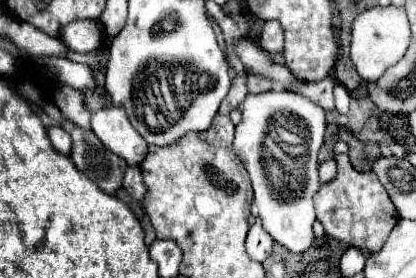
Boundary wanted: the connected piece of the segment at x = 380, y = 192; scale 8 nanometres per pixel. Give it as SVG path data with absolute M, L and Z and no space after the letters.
M336 154L334 160L338 162L338 176L332 182L322 184L320 192L316 194L314 198L316 216L328 236L342 240L354 248L366 248L372 254L380 252L388 234L394 228L394 222L398 220L394 214L396 208L388 192L384 190L374 172L354 170L348 154Z

